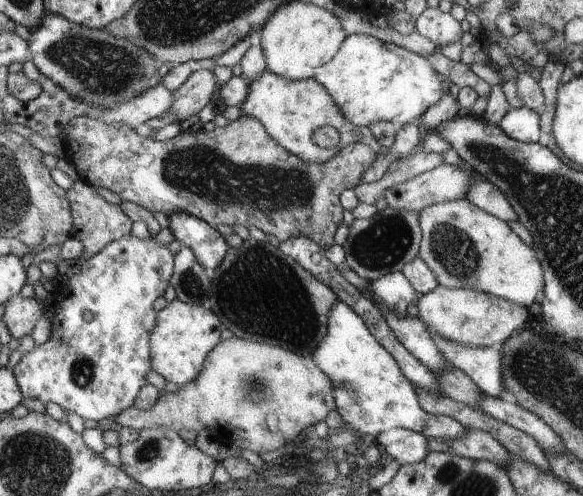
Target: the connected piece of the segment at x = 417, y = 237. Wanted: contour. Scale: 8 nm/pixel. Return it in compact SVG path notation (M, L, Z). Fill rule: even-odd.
M390 206L368 219L356 218L349 230L348 238L342 246L345 251L345 263L368 282L400 272L406 263L419 255L423 238L419 212Z

